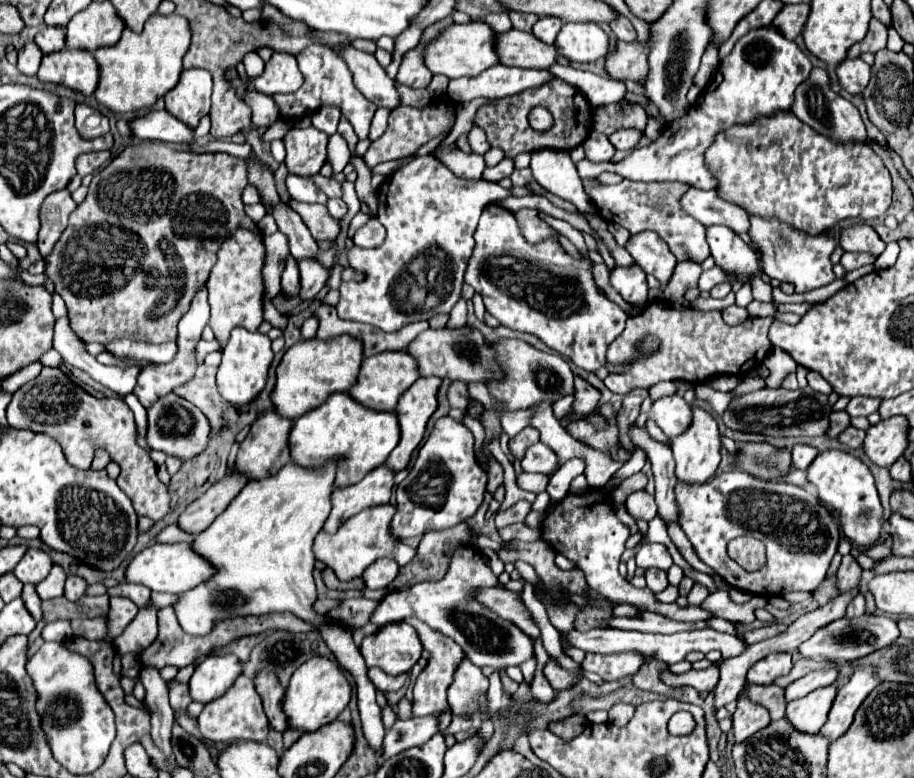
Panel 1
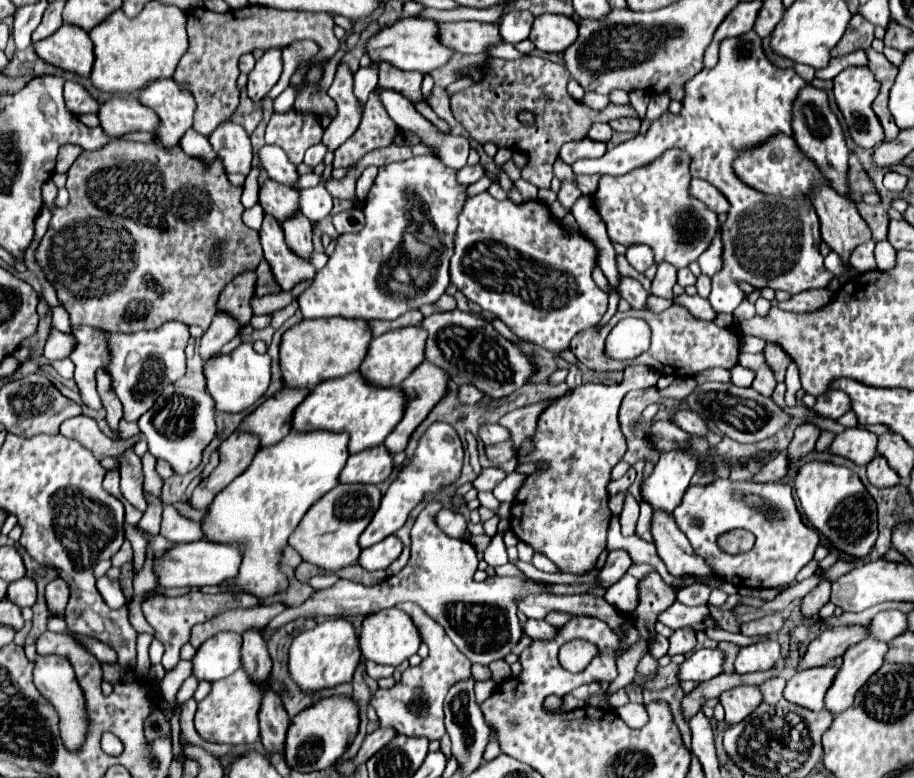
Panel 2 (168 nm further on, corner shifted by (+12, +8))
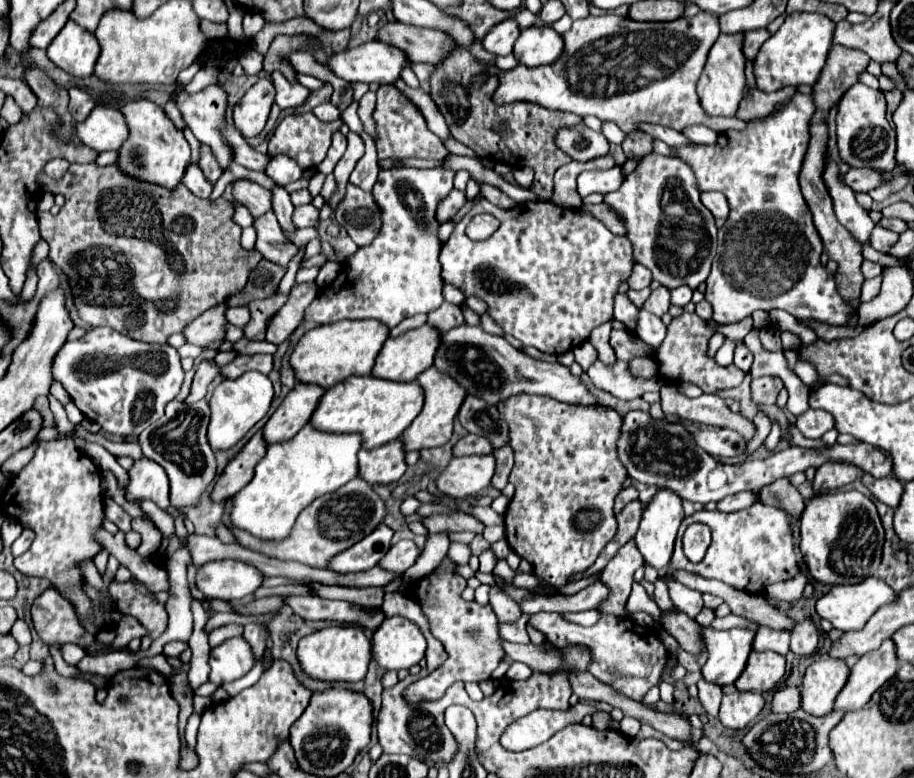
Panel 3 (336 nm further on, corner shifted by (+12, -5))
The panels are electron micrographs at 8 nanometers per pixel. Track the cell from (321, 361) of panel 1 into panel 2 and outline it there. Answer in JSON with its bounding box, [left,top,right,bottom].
[280,317,372,389]

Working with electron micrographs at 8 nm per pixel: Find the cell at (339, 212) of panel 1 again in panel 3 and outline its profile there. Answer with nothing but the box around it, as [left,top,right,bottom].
[292,204,320,228]

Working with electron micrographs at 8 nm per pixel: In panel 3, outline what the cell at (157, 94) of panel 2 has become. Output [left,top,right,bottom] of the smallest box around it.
[118,98,190,188]

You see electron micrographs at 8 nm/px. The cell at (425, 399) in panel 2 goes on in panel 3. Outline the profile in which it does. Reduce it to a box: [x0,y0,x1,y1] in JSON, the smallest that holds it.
[400,366,466,452]

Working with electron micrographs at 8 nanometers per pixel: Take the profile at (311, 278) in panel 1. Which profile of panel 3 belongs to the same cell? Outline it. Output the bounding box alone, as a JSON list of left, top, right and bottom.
[272,186,298,234]

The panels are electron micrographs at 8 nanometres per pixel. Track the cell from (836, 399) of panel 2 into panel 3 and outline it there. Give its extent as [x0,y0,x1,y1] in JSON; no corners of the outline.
[796,410,834,438]

